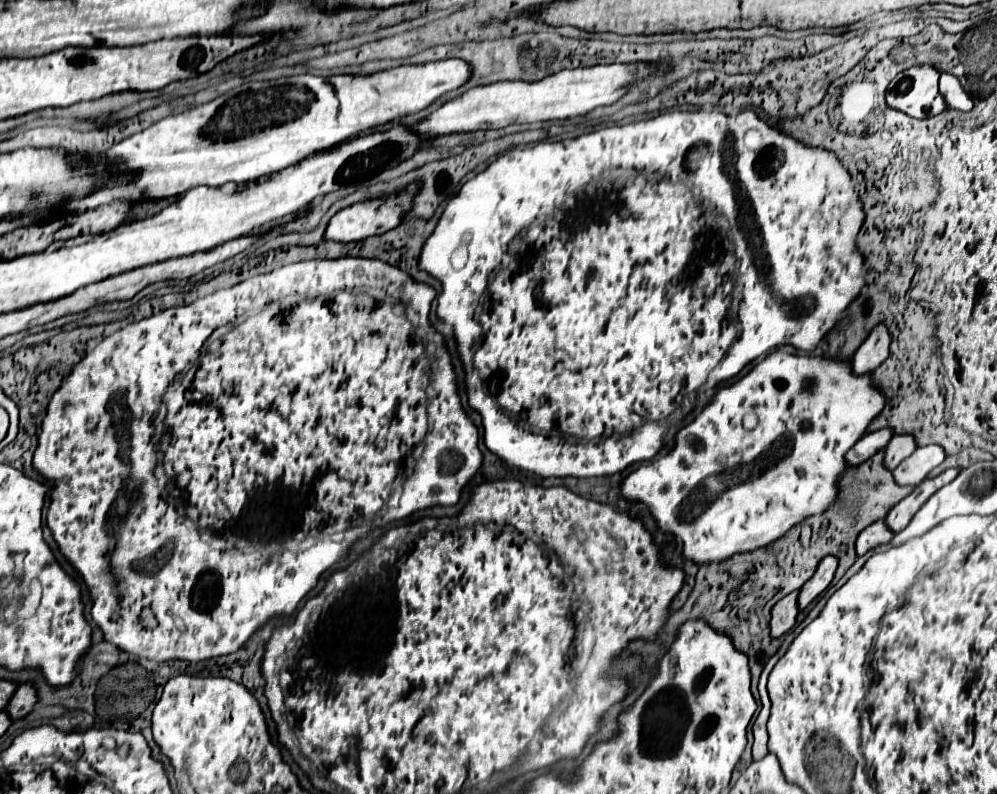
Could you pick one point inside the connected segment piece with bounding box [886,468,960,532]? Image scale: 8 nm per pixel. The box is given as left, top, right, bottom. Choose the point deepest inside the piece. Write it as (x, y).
(901, 514)

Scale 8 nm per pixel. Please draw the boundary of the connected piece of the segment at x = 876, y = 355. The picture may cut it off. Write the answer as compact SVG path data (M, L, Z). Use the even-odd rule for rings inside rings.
M884 324L872 328L872 332L866 336L862 346L854 354L854 372L864 374L876 370L888 358L890 342L892 342L892 334Z

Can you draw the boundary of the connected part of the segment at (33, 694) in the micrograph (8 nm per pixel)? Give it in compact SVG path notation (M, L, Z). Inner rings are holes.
M32 682L20 684L10 700L10 704L6 706L10 718L22 718L26 716L34 706L38 704L38 690L34 688Z

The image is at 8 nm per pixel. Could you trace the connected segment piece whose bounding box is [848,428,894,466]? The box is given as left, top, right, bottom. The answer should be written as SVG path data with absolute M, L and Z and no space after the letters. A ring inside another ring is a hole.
M882 428L882 430L876 430L876 432L870 432L870 434L862 436L862 440L856 442L854 448L848 452L848 464L850 466L862 464L870 456L874 456L878 450L886 448L886 444L890 442L892 436L894 436L892 428Z

